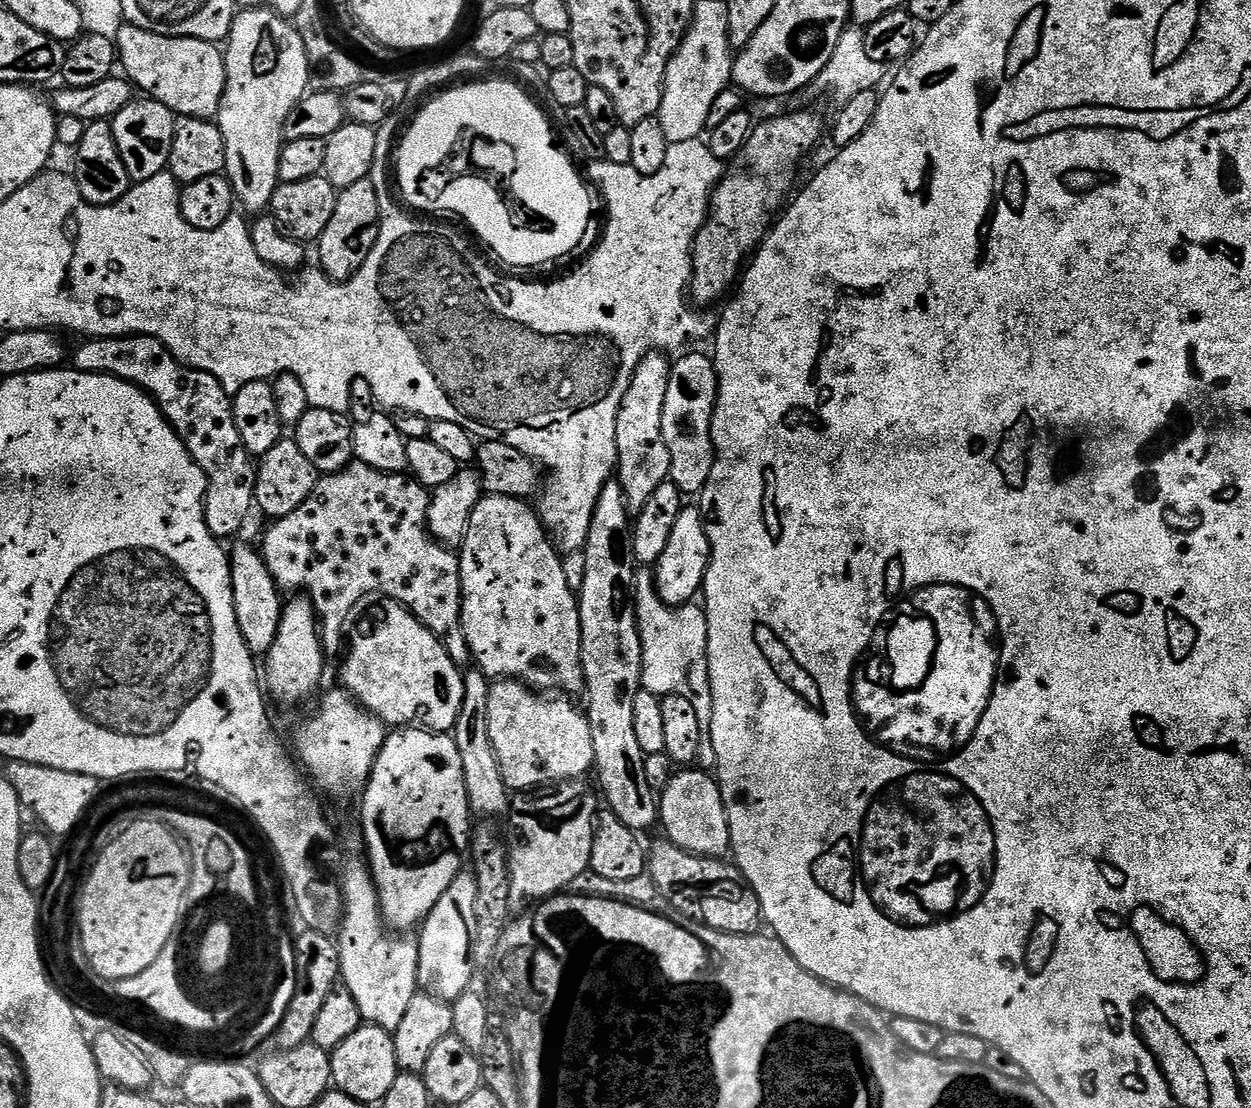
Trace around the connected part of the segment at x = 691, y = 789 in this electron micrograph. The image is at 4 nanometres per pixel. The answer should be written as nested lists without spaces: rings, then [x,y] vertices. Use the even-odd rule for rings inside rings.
[[[696,770],[677,771],[659,797],[663,835],[678,845],[682,852],[690,852],[694,856],[723,857],[729,851],[732,839],[720,785],[707,771],[692,771]]]

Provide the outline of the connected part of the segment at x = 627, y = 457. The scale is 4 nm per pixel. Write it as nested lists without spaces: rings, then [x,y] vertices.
[[[653,350],[646,358],[640,360],[638,370],[630,382],[630,390],[626,390],[626,398],[622,398],[622,406],[618,410],[618,426],[616,427],[616,454],[618,457],[618,479],[628,500],[628,507],[639,510],[650,502],[650,496],[658,486],[662,486],[671,477],[670,450],[666,450],[666,442],[662,438],[662,406],[666,402],[666,386],[670,382],[672,364],[663,351]]]

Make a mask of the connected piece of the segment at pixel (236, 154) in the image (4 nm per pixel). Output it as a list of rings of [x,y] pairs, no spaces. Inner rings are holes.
[[[249,8],[237,11],[223,53],[226,90],[222,94],[220,111],[216,113],[214,120],[220,126],[220,133],[226,146],[224,172],[232,183],[236,204],[244,207],[245,213],[264,214],[269,211],[274,190],[281,184],[278,162],[280,151],[284,149],[286,143],[284,138],[286,118],[290,118],[290,110],[298,106],[298,102],[310,88],[306,46],[302,46],[302,38],[285,17],[279,16],[277,12],[271,12],[269,8]]]

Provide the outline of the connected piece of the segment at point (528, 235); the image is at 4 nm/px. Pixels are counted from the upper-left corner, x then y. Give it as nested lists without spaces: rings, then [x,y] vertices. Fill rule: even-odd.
[[[488,80],[485,84],[451,88],[444,90],[449,92],[441,91],[437,100],[429,99],[429,104],[425,103],[419,109],[421,112],[417,114],[416,121],[409,126],[404,141],[403,136],[399,141],[401,144],[400,153],[396,156],[396,176],[400,179],[401,194],[414,207],[421,208],[424,212],[453,212],[454,215],[461,216],[480,235],[481,242],[492,247],[492,252],[498,259],[505,260],[516,268],[536,268],[539,264],[548,264],[551,260],[560,260],[563,256],[570,255],[583,242],[584,235],[588,232],[588,223],[592,220],[592,196],[588,193],[589,185],[585,177],[576,173],[571,158],[556,145],[556,140],[552,137],[552,128],[548,125],[543,110],[518,85],[507,84],[504,80]]]

